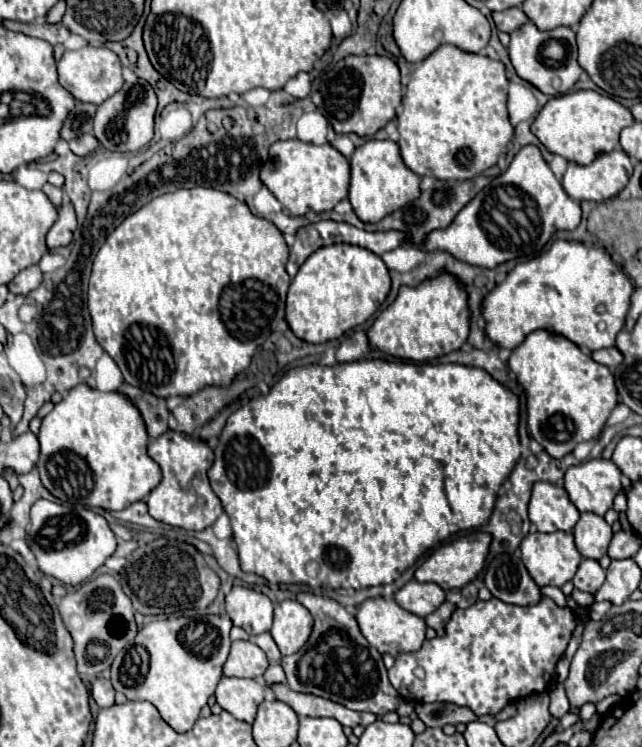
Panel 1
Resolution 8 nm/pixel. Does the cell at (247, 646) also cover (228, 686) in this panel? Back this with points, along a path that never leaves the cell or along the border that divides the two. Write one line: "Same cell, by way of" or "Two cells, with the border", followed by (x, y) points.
Two cells, with the border (223, 676), (244, 677), (256, 680), (261, 679)

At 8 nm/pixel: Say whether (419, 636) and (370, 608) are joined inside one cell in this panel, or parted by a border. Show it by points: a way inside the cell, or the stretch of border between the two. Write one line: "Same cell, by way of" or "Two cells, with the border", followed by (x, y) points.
Same cell, by way of (401, 627), (371, 614)

